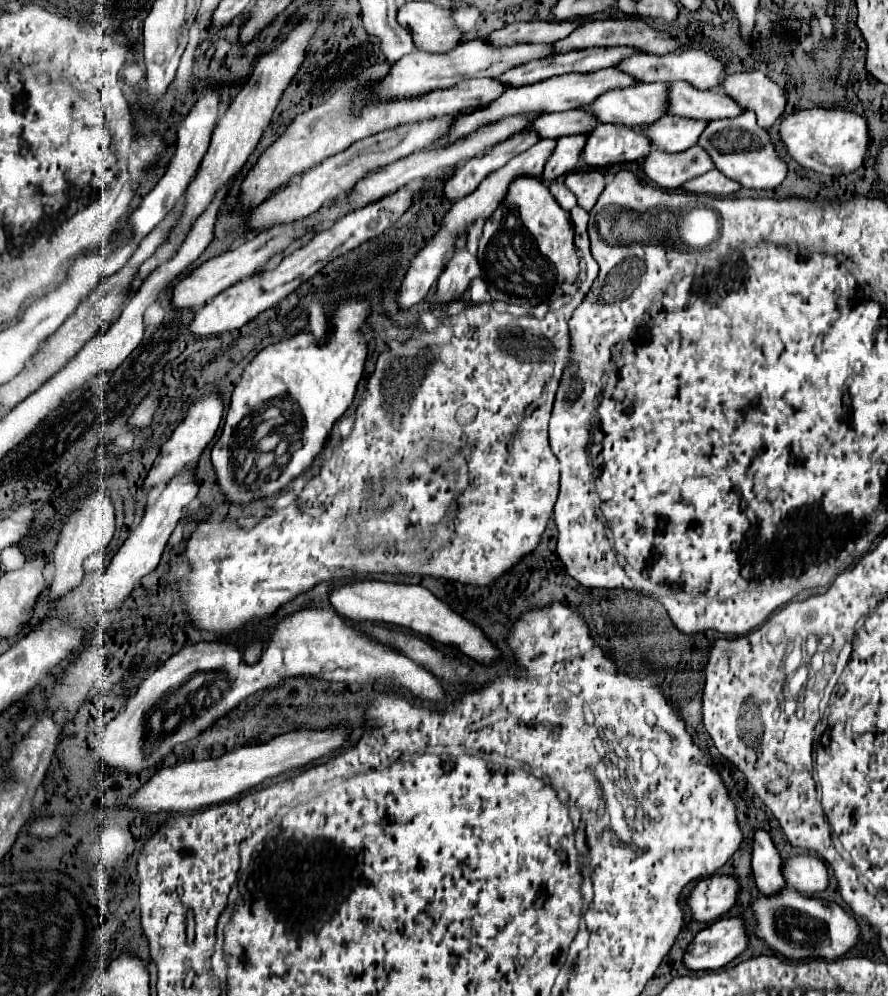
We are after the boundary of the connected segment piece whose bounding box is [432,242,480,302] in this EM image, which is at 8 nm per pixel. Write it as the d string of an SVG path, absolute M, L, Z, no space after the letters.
M464 242L456 244L442 276L438 278L438 290L432 296L432 302L448 302L456 296L462 296L470 286L472 278L476 276L480 276L480 266L476 256L468 252Z

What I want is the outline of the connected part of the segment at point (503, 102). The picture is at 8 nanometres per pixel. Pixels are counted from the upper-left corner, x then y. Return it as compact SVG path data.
M608 68L608 70L598 70L594 74L564 74L562 78L548 78L546 82L538 82L534 86L520 86L520 88L512 88L512 90L506 90L498 100L494 100L488 108L484 110L478 110L470 116L462 116L454 122L454 128L450 130L450 134L444 140L446 142L454 142L470 132L474 132L476 128L484 126L484 124L490 124L490 122L496 122L504 116L516 116L516 114L528 114L528 112L560 112L560 110L572 110L572 108L580 108L580 106L586 106L586 104L592 104L598 96L602 96L604 92L608 90L616 90L616 88L628 88L628 86L634 86L638 84L636 78L632 78L630 74L622 72L622 70L614 70L614 68Z

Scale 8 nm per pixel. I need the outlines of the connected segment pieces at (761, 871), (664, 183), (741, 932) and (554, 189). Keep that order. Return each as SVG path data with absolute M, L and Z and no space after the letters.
M758 830L754 836L754 850L752 850L752 870L756 886L762 894L772 896L784 890L784 860L780 858L778 850L772 844L768 832Z
M692 146L684 152L662 152L652 150L650 156L642 160L642 172L648 174L652 182L666 190L678 190L688 180L714 170L714 162L710 154L702 146Z
M722 918L696 934L684 954L690 970L718 970L740 956L750 944L742 918Z
M552 182L550 184L550 192L554 194L556 202L564 208L564 210L572 210L576 206L576 196L564 186L564 184L558 184L558 182Z

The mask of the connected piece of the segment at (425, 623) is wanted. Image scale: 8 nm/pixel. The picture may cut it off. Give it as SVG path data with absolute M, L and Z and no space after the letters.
M360 580L334 590L330 594L330 602L340 614L346 614L350 620L384 622L384 624L410 628L422 636L428 636L430 640L456 646L466 656L472 656L482 664L494 662L500 654L498 648L482 634L480 628L476 628L472 622L468 622L454 610L450 610L448 604L438 600L430 590L422 586L402 586L402 584L388 584L378 580Z

